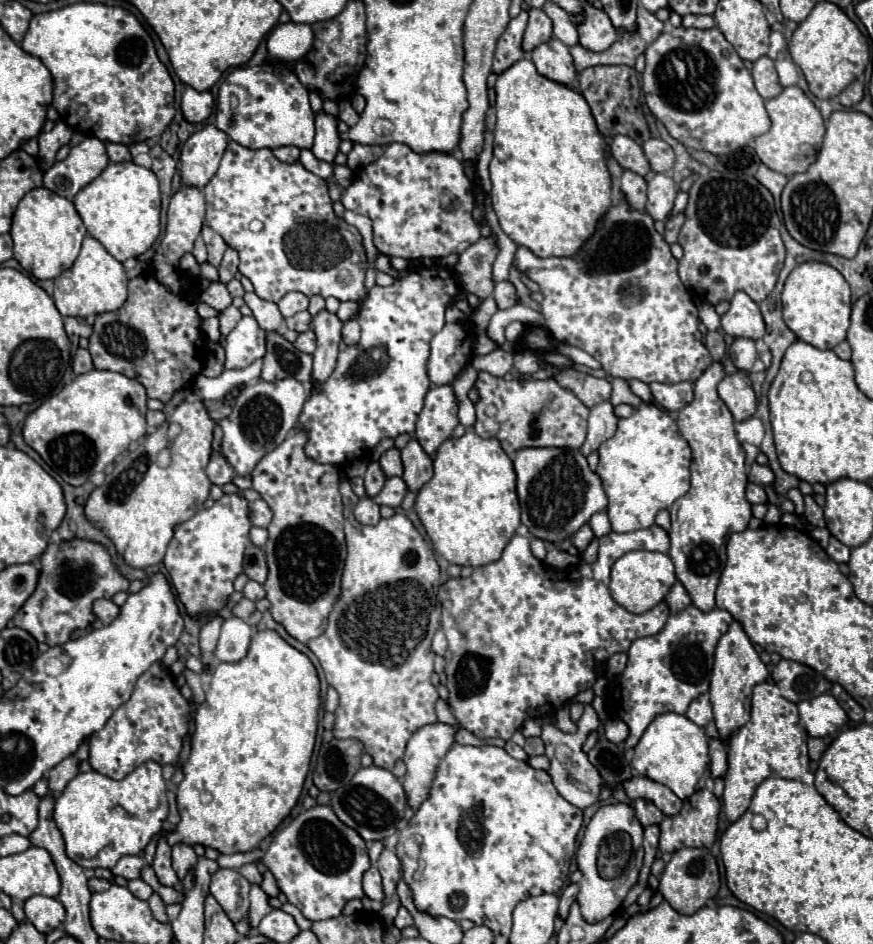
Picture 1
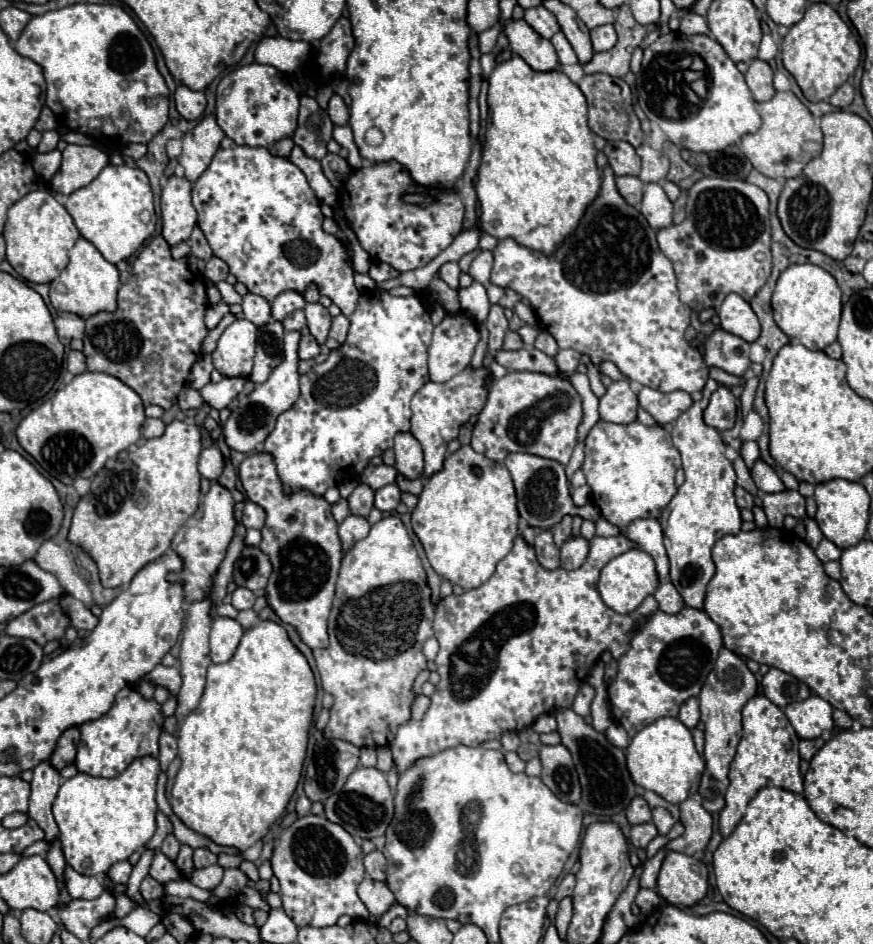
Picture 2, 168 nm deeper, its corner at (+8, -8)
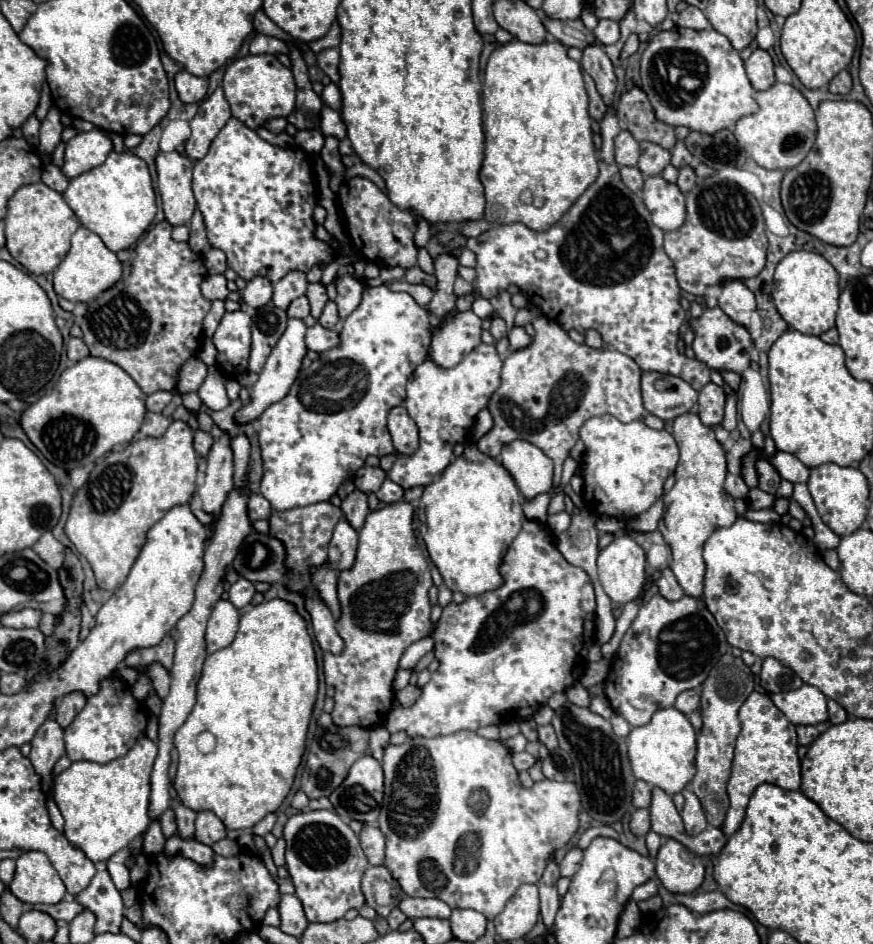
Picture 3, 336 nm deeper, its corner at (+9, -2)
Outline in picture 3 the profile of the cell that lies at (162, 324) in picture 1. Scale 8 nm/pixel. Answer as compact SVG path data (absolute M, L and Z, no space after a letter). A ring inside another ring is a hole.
M165 220L155 224L143 236L135 252L137 256L131 264L129 278L117 282L89 304L87 316L81 322L83 340L91 356L105 358L121 366L141 386L141 390L145 390L145 394L153 394L159 390L173 392L181 366L197 354L203 340L203 318L207 316L211 302L201 296L199 286L205 280L207 270L203 266L203 258L199 258L187 242L171 240L171 226Z

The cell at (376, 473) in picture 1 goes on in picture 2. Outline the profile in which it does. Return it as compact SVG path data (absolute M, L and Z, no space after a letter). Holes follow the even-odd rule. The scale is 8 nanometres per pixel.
M358 484L348 498L348 508L354 516L368 516L374 506L374 490L366 484Z

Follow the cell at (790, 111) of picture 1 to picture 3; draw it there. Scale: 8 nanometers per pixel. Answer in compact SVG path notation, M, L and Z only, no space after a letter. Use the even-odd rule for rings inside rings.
M773 84L769 90L757 91L755 102L759 110L751 116L741 118L735 128L735 138L739 146L753 158L759 166L767 170L791 170L795 168L811 150L817 136L817 122L813 108L805 96L791 84Z

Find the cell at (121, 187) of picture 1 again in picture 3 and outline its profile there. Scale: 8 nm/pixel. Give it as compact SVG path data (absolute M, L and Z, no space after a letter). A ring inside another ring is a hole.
M111 152L103 166L91 168L73 178L63 194L65 202L73 206L79 222L87 230L93 230L111 252L131 248L157 214L155 190L147 164L131 152Z

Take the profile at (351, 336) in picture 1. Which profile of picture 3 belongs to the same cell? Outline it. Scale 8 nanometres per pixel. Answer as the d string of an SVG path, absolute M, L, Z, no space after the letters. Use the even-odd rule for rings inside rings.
M327 302L327 306L323 308L323 314L321 314L321 318L319 318L319 324L325 326L325 328L329 328L329 330L333 330L339 320L341 320L341 318L339 318L339 312L337 312L335 302Z

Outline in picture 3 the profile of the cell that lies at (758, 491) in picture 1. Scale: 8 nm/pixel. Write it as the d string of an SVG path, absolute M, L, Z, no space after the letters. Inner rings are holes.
M727 474L725 490L727 490L733 498L747 498L747 494L749 494L749 486L745 484L745 480L743 480L741 476L733 476L733 474Z

